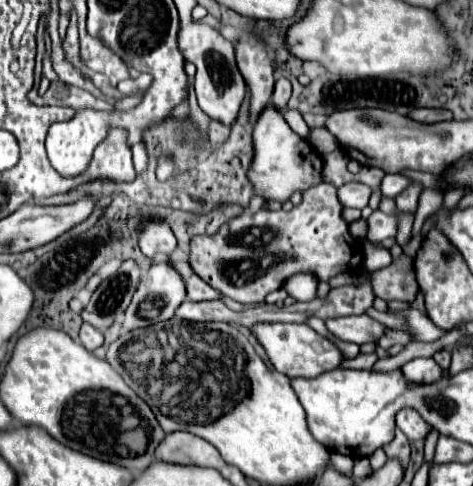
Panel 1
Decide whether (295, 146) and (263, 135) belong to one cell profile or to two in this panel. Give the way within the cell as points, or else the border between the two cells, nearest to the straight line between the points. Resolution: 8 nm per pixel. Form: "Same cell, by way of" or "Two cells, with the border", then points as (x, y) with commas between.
Same cell, by way of (278, 150)

